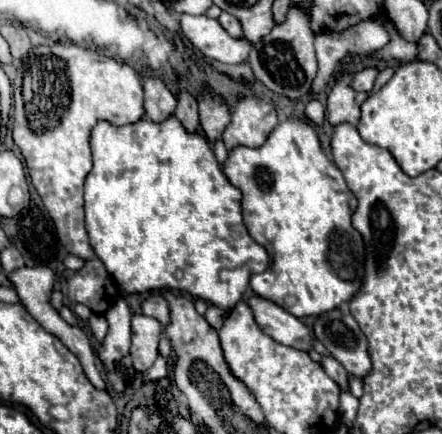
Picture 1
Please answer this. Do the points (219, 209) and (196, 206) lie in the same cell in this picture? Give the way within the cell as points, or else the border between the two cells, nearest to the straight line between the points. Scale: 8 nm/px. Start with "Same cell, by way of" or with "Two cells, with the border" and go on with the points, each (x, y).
Same cell, by way of (210, 202)

